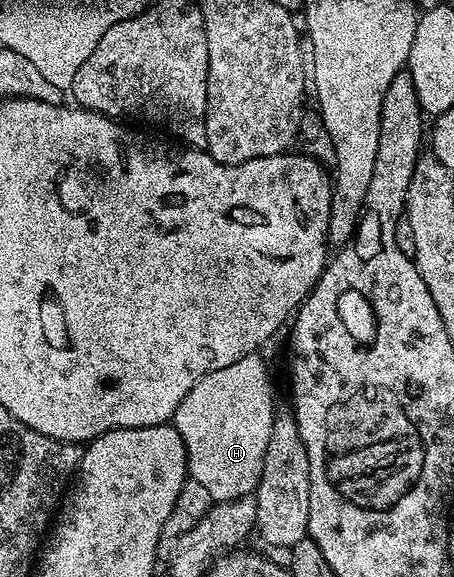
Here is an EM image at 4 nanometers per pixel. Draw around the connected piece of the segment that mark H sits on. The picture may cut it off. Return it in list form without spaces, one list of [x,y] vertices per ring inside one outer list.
[[[252,352],[223,370],[201,376],[195,386],[179,402],[171,421],[173,429],[183,440],[188,475],[206,489],[213,502],[240,500],[254,491],[261,477],[263,458],[267,454],[267,442],[273,433],[273,384],[269,381],[269,368],[261,354]]]

